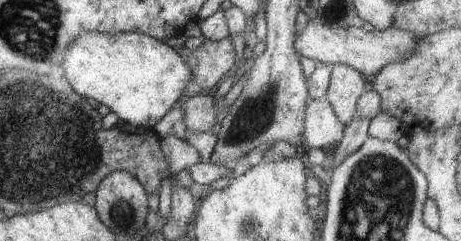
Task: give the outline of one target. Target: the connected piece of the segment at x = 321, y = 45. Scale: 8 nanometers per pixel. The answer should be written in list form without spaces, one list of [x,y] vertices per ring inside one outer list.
[[[316,20],[308,21],[306,27],[294,40],[296,53],[317,63],[344,64],[355,69],[366,80],[392,62],[401,62],[416,53],[414,35],[406,30],[386,28],[383,30],[364,31],[362,28],[331,28]]]

